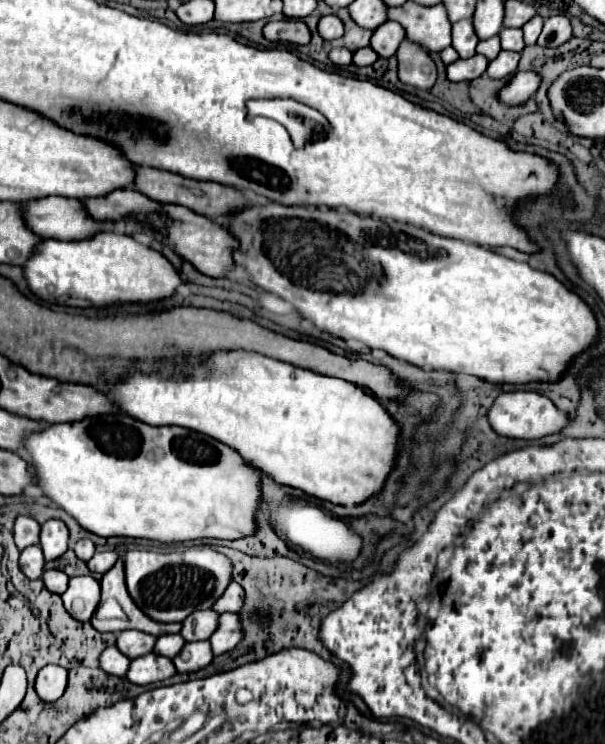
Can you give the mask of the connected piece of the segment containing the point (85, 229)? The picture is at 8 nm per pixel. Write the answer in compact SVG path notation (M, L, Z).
M31 199L21 205L21 217L41 239L57 237L61 241L71 241L73 237L89 237L89 233L97 231L97 223L89 221L85 213L81 213L79 199Z

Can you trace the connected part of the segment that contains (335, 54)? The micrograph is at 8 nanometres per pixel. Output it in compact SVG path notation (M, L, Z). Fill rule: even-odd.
M341 47L341 49L331 49L331 53L329 53L329 59L335 63L335 65L349 65L351 63L351 51L349 49L345 49L345 47Z

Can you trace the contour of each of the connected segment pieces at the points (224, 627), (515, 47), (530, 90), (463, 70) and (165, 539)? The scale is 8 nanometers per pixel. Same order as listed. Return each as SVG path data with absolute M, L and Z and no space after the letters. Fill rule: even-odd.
M221 613L219 615L219 625L215 633L209 637L211 649L215 655L221 655L229 649L233 649L241 641L241 625L239 617L233 613Z
M501 29L499 39L501 39L501 49L505 51L521 51L525 47L521 29Z
M519 71L515 73L515 77L509 81L507 87L503 87L501 101L505 101L507 105L519 105L523 101L527 101L529 97L533 97L533 93L537 91L537 73L533 71Z
M473 55L471 59L457 59L451 65L447 65L447 77L453 83L459 81L473 81L477 77L481 77L487 69L487 59L481 55Z
M105 413L105 415L95 415L95 417L85 417L81 421L73 423L45 423L41 431L27 433L23 441L23 449L29 455L29 465L33 467L33 479L35 485L53 501L57 503L63 511L67 511L83 529L101 535L101 537L113 537L113 535L123 535L123 537L141 537L141 539L155 539L161 543L173 543L173 541L189 541L189 539L205 539L205 537L215 537L215 539L239 539L243 535L251 535L255 531L255 509L259 505L259 471L241 461L233 449L227 445L201 435L197 431L185 429L185 427L151 427L139 419L133 419L125 413Z

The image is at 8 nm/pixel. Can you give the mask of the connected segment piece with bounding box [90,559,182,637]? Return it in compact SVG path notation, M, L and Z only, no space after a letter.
M121 559L103 575L100 587L101 600L90 620L97 631L119 633L119 631L125 631L125 629L137 629L137 631L143 631L143 633L149 633L149 635L155 635L155 637L180 632L182 623L159 623L159 621L153 621L133 603L133 599L129 597L127 587L125 587L125 573L123 573L123 561Z

